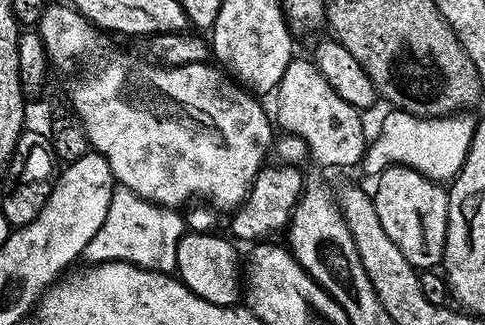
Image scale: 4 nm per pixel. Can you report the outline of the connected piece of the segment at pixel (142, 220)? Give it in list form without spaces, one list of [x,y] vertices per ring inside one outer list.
[[[115,184],[104,225],[85,246],[82,257],[93,265],[102,262],[128,262],[154,271],[171,274],[177,270],[178,247],[187,224],[181,212],[140,198],[122,184]]]

